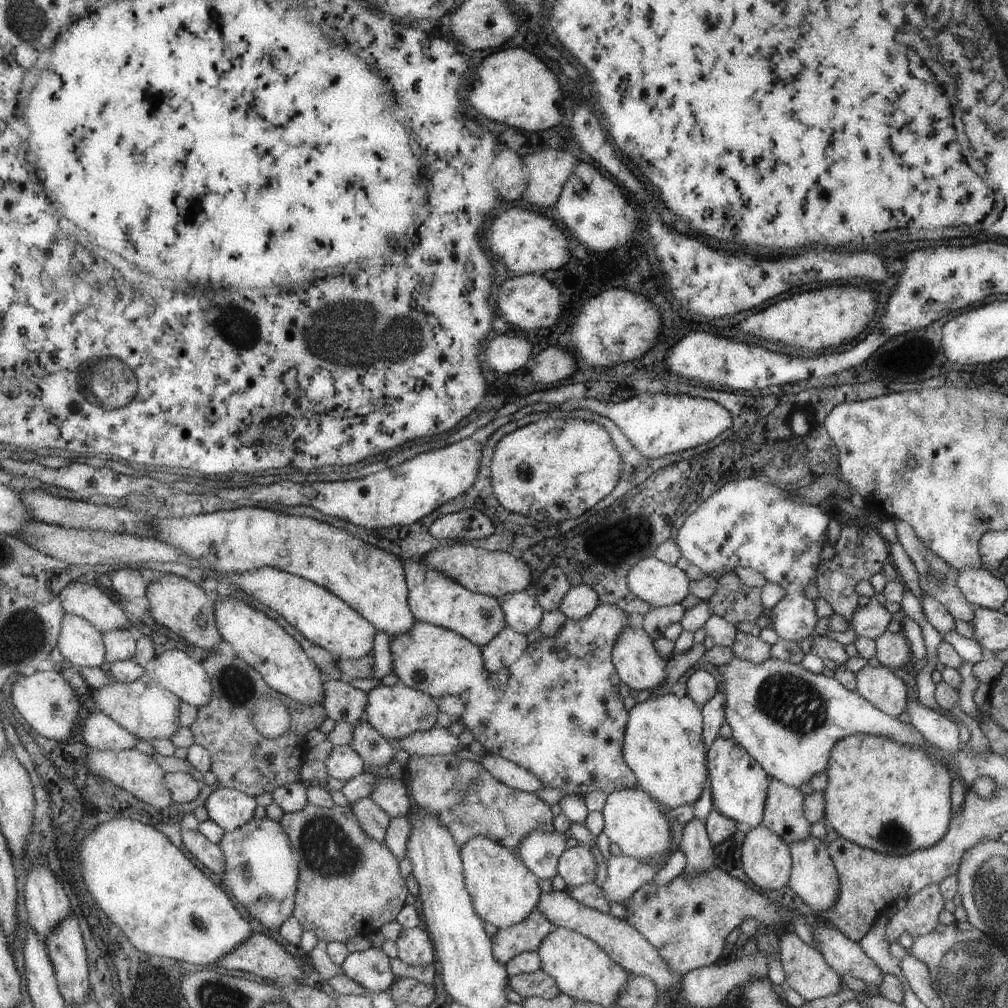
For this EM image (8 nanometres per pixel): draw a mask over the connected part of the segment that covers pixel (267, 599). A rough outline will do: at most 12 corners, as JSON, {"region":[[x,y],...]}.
{"region":[[271,567],[219,574],[338,658],[377,632],[322,586]]}

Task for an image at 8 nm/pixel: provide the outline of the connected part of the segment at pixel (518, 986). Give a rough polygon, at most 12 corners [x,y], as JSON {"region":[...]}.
{"region":[[540,968],[508,977],[520,997],[550,999],[561,993]]}

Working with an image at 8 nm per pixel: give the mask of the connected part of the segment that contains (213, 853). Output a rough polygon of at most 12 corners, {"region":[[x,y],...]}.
{"region":[[181,828],[183,846],[199,864],[221,876],[217,844],[196,830]]}

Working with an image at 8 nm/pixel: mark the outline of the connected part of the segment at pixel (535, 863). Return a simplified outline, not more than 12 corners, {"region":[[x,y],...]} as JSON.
{"region":[[529,831],[515,852],[538,879],[556,875],[566,840]]}

